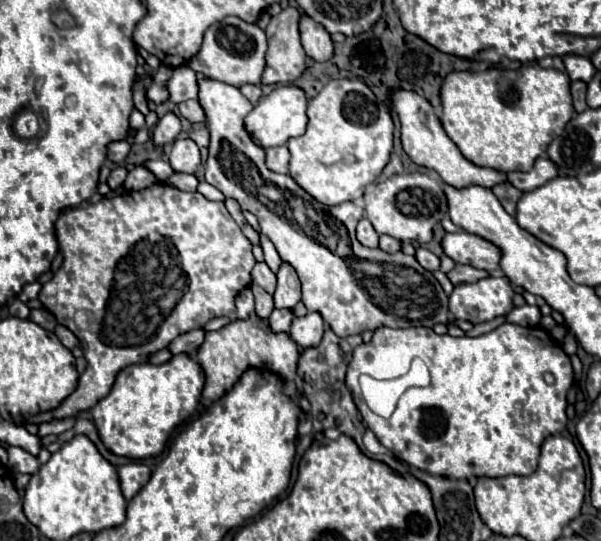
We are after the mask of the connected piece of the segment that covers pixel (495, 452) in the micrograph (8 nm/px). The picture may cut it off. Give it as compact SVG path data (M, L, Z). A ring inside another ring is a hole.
M503 323L501 327L493 329L491 333L485 333L485 335L479 335L479 337L451 337L451 335L437 335L433 329L429 327L409 327L409 329L389 329L389 327L379 327L375 333L373 333L373 339L371 343L367 345L359 345L355 347L353 351L353 359L349 363L349 369L347 369L347 387L351 389L353 393L353 399L355 399L355 405L357 409L361 411L363 415L363 421L367 423L367 427L377 435L377 439L381 441L383 447L387 447L397 459L401 459L403 463L411 465L411 467L417 467L421 471L427 471L431 475L441 475L441 477L451 477L451 479L467 479L471 475L475 477L505 477L505 475L531 475L535 469L537 469L537 459L539 459L539 451L541 451L541 445L545 441L545 437L553 435L553 433L559 433L565 429L565 423L567 423L567 415L565 415L565 407L567 407L567 391L573 383L573 367L571 367L571 361L567 357L567 353L561 349L561 345L549 337L543 329L539 327L521 327L521 325L515 325L515 323ZM415 357L421 357L425 361L425 365L429 367L429 373L431 373L431 385L427 389L417 389L417 391L407 391L395 413L385 421L383 417L375 415L367 403L363 401L363 395L359 391L359 375L361 373L369 373L371 377L375 379L391 379L391 377L399 377L401 373L407 373L409 367L411 367L411 361Z

